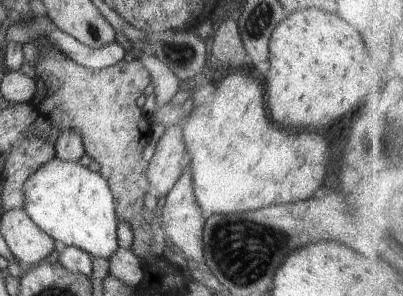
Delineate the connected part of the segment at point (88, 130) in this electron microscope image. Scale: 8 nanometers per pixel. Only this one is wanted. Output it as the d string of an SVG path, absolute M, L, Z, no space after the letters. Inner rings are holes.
M45 35L34 39L38 48L38 60L34 63L36 89L30 104L39 114L50 118L52 128L76 130L82 136L84 152L99 163L98 173L105 178L115 203L115 214L119 221L127 223L133 233L130 251L151 262L148 255L152 245L152 228L138 214L143 209L142 198L150 191L146 177L147 165L140 158L143 147L150 140L150 118L141 114L135 105L143 88L151 82L150 74L139 59L123 58L105 67L105 70L90 69L67 58L59 49L51 47ZM105 134L117 138L103 138Z

